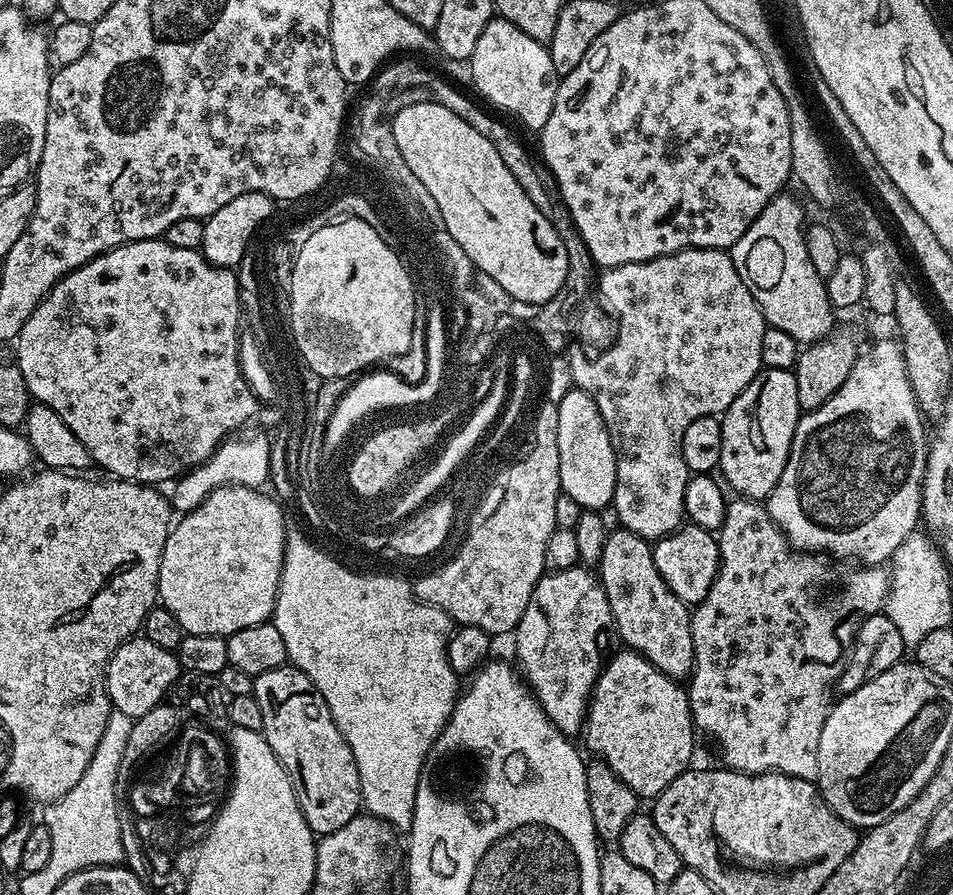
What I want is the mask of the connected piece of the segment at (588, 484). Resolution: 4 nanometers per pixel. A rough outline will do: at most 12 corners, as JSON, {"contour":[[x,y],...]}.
{"contour":[[573,386],[557,404],[560,490],[585,510],[616,499],[616,451]]}

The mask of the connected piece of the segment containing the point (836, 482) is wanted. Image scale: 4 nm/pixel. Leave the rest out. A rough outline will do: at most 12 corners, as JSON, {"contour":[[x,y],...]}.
{"contour":[[901,345],[801,415],[766,501],[864,566],[917,531],[930,443]]}

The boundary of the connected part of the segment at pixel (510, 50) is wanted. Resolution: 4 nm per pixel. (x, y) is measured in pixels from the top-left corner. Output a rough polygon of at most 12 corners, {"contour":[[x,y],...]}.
{"contour":[[493,18],[474,46],[477,90],[533,130],[561,77],[547,44]]}

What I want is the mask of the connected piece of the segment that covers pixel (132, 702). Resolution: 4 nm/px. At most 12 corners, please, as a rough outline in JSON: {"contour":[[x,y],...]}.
{"contour":[[127,640],[104,672],[113,709],[150,714],[180,679],[176,653]]}

